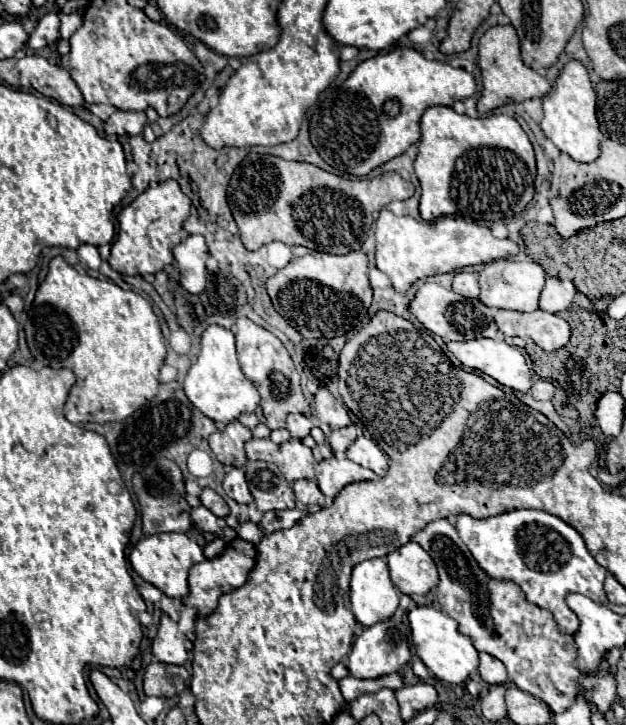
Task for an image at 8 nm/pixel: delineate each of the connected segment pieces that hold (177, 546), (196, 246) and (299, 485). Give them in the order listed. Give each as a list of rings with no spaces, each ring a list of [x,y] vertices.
[[[163,532],[163,534],[143,536],[129,554],[129,562],[131,562],[133,570],[143,580],[157,586],[163,594],[167,594],[171,598],[181,598],[181,600],[185,600],[189,594],[187,574],[189,574],[191,566],[197,562],[203,562],[203,560],[205,560],[205,556],[203,556],[203,550],[199,548],[199,544],[181,532],[171,532],[171,534]]]
[[[187,236],[187,240],[179,242],[173,248],[179,272],[181,272],[181,286],[189,294],[201,294],[205,290],[205,280],[207,280],[207,246],[203,236]]]
[[[297,480],[293,482],[293,492],[299,502],[305,506],[325,506],[325,496],[313,480]]]

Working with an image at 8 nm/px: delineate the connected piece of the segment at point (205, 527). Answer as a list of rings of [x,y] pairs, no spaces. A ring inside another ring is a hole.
[[[197,506],[191,510],[191,520],[195,522],[195,526],[203,532],[211,532],[211,534],[221,534],[221,528],[217,524],[217,516],[207,510],[205,506]]]

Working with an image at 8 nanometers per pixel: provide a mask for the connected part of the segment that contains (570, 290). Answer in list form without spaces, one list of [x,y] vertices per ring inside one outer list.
[[[547,278],[545,280],[545,288],[541,292],[541,300],[539,300],[539,308],[545,312],[565,312],[573,298],[575,298],[577,290],[573,286],[573,282],[569,280],[559,280],[559,278]]]

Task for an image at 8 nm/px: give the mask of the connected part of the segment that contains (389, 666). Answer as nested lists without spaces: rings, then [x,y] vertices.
[[[385,620],[375,624],[373,628],[365,628],[363,634],[355,640],[351,654],[347,656],[347,668],[351,676],[355,678],[377,678],[383,674],[397,672],[411,660],[411,650],[409,650],[409,634],[411,628],[407,622],[395,622],[395,620]]]

